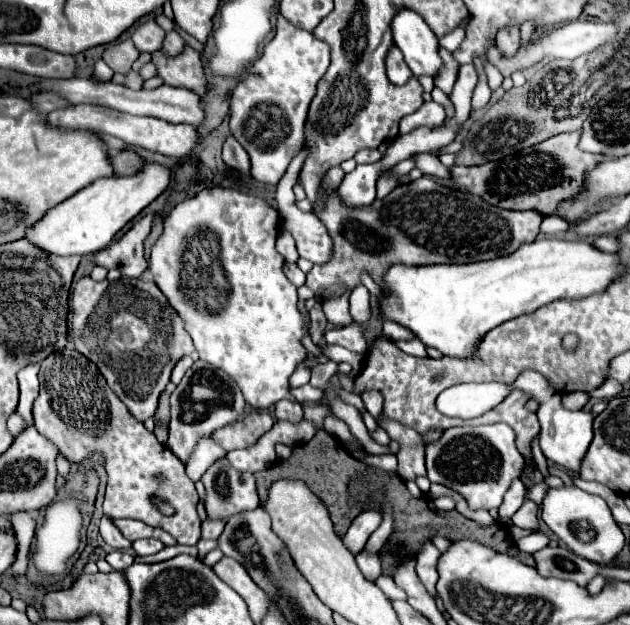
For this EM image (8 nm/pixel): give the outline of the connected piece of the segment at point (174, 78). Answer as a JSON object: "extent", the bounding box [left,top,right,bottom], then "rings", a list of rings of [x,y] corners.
{"extent":[152,46,208,96],"rings":[[[186,46],[184,52],[176,58],[162,56],[160,51],[156,51],[152,53],[152,60],[156,62],[158,74],[164,78],[166,84],[182,86],[182,88],[196,92],[198,96],[206,96],[208,82],[206,82],[204,70],[202,70],[200,54],[196,50],[192,50],[190,46]]]}

